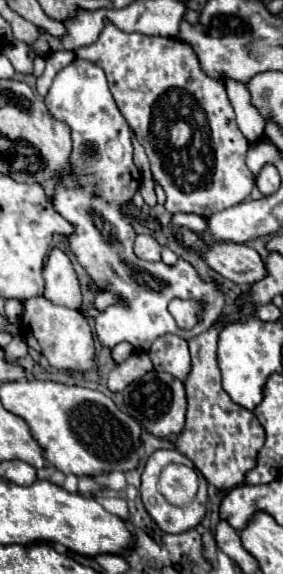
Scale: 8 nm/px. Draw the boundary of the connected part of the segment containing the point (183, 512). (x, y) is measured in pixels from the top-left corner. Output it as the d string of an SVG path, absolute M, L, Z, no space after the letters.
M157 450L157 452L153 452L153 454L149 456L149 460L147 460L147 466L145 466L143 476L141 476L141 498L143 498L145 510L151 514L151 518L157 522L157 526L159 526L163 532L181 534L181 532L187 532L187 530L195 528L195 526L203 520L203 516L205 516L205 506L207 506L207 482L205 482L205 478L197 472L197 476L199 476L199 490L197 490L197 496L193 498L193 502L187 504L187 506L173 506L173 504L169 504L169 502L165 500L165 496L159 492L157 484L159 484L161 470L163 470L167 464L171 464L171 462L173 462L173 464L183 464L183 466L193 468L193 462L191 462L187 456L183 456L181 452L177 452L177 450Z

